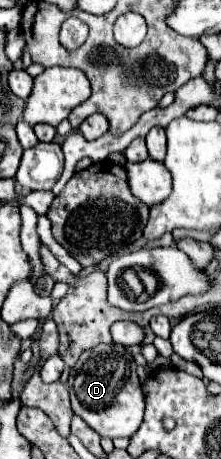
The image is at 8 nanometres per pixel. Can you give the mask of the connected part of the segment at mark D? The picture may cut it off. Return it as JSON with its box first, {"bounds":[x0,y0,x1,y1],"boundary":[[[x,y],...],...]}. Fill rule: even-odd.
{"bounds":[68,344,144,438],"boundary":[[[98,344],[92,350],[84,350],[70,370],[68,378],[72,410],[100,436],[120,438],[132,436],[144,416],[144,394],[136,374],[136,362],[130,350],[120,344]]]}

